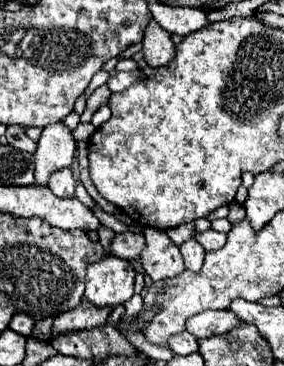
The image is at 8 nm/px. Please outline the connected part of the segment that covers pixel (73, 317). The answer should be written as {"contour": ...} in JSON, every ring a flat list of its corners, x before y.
{"contour":[[84,298,76,308,72,308,68,312,56,316,52,332,58,334,58,332,88,330,88,328,94,328,94,326,102,326,102,324,106,324,110,312,112,312,112,306,98,308,98,306,94,306,92,302,88,302]]}

